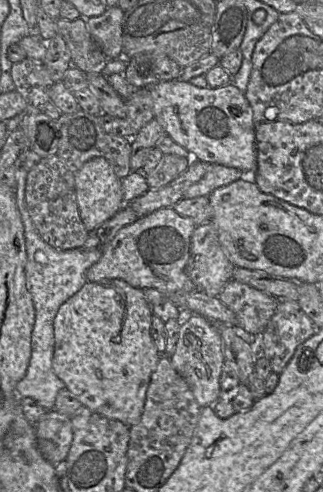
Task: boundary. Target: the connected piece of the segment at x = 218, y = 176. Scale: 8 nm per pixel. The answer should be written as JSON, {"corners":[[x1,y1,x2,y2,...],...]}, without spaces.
{"corners":[[213,164,210,170,195,184,191,185,183,194,183,198,209,196,213,190,228,185,240,178,244,173,236,168]]}

